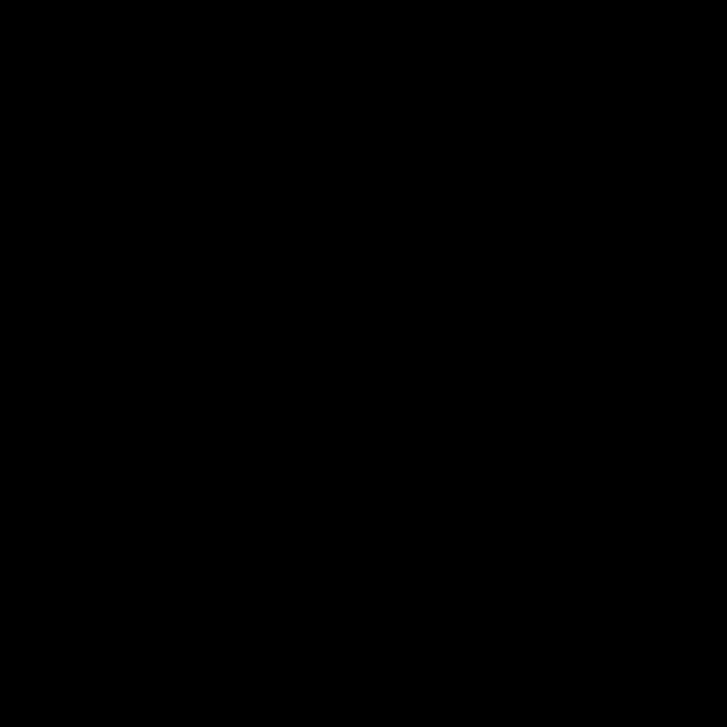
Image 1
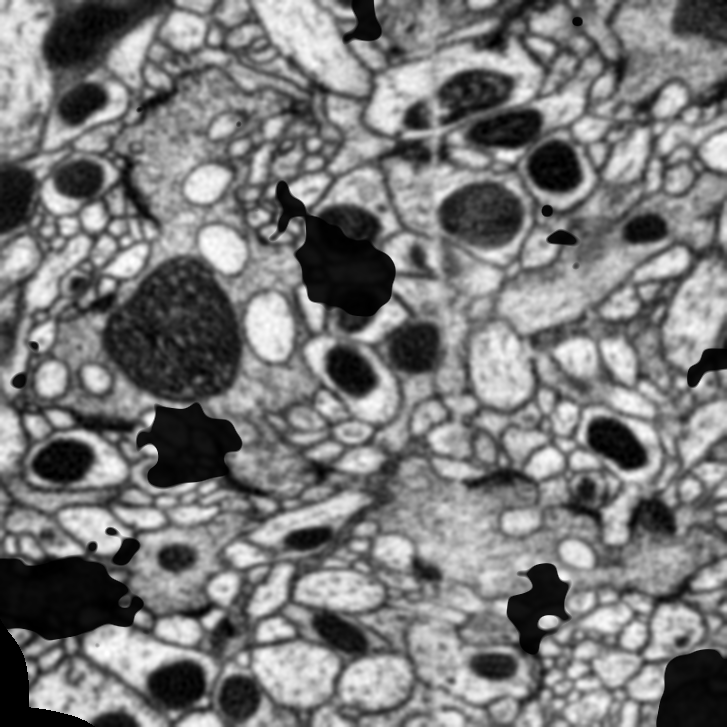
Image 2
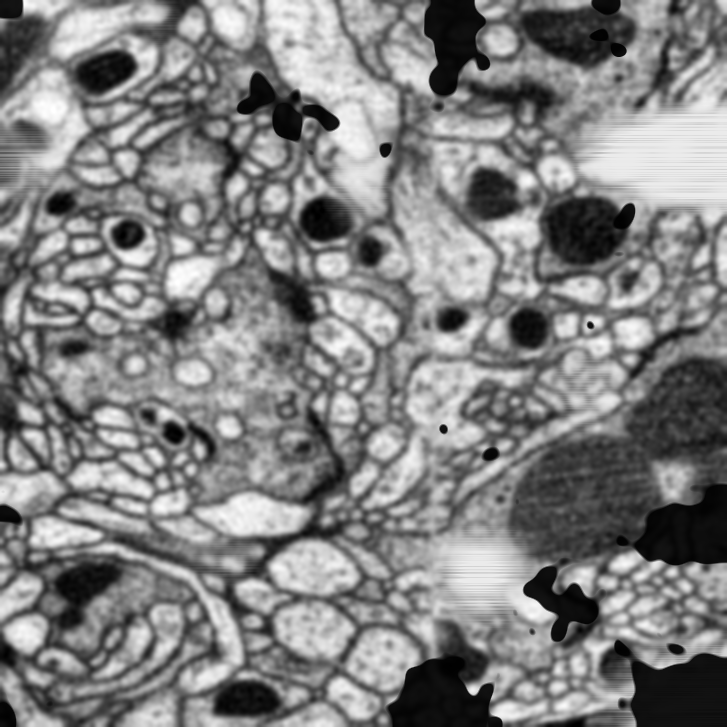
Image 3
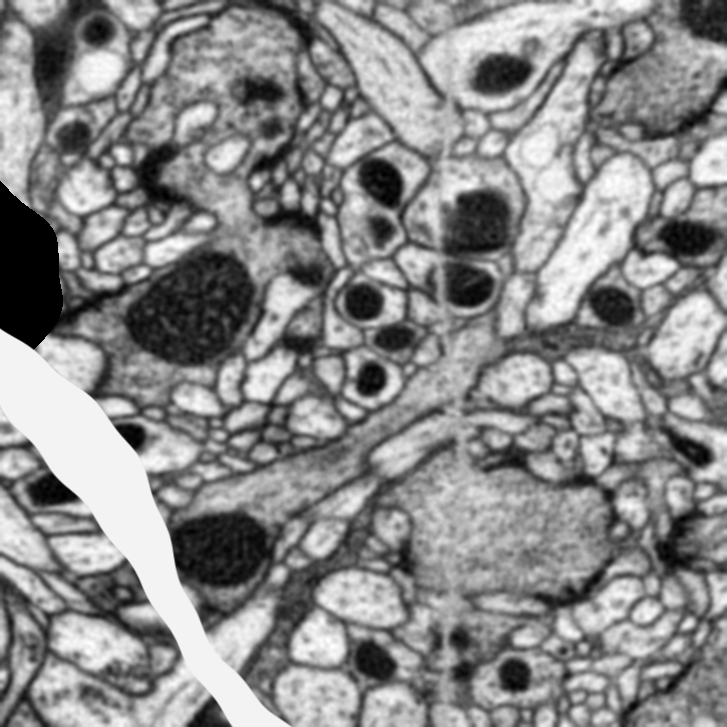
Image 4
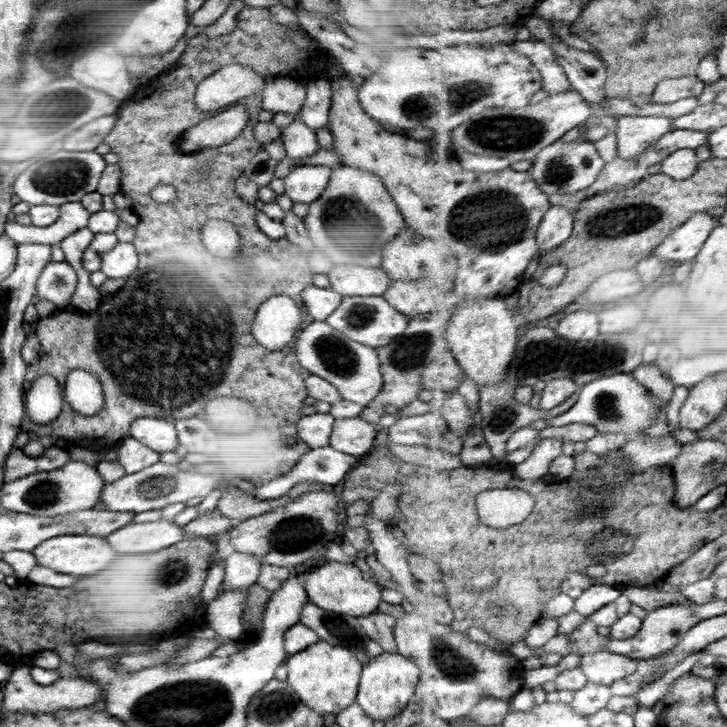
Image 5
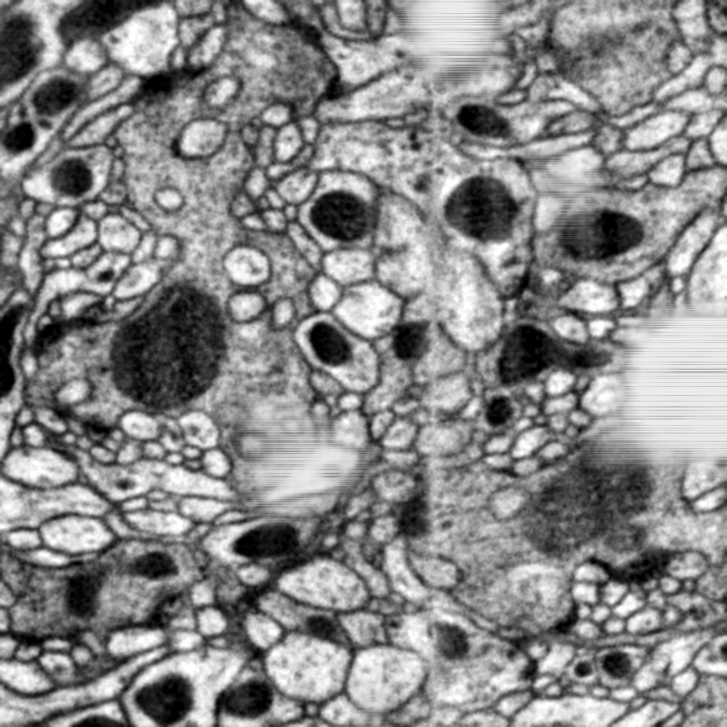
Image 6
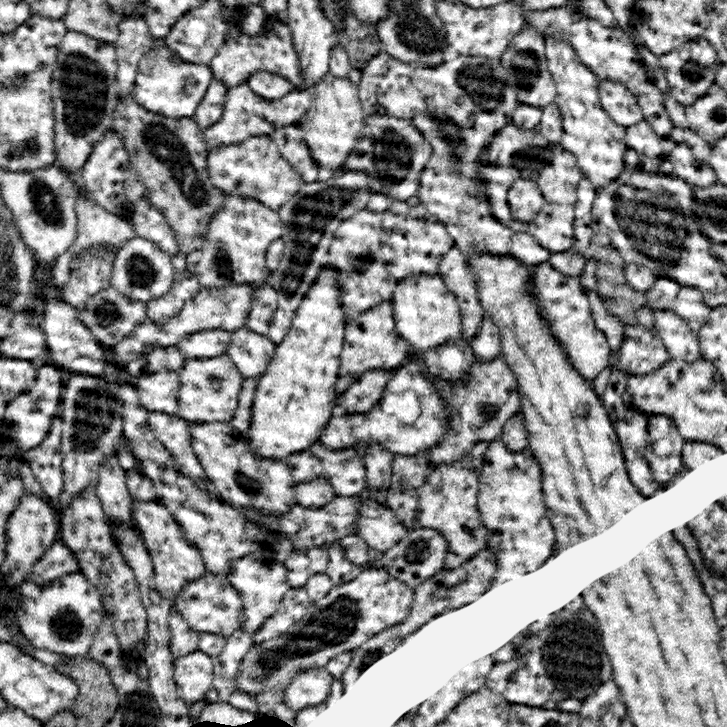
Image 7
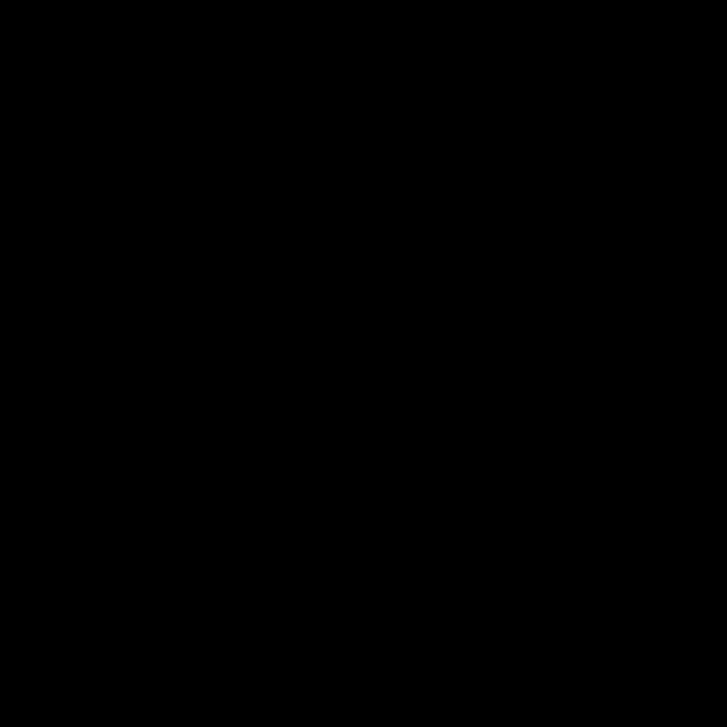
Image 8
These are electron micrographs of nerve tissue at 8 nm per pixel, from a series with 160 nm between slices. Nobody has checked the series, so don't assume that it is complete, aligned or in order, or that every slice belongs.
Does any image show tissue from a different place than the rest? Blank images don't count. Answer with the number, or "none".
7

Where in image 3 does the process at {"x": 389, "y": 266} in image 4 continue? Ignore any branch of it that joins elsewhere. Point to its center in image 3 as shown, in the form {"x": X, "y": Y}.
{"x": 330, "y": 265}

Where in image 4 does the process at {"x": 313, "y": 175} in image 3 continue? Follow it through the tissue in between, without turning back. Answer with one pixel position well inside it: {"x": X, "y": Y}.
{"x": 370, "y": 225}

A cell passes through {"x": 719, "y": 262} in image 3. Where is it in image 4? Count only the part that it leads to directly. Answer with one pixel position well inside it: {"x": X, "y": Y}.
{"x": 684, "y": 346}

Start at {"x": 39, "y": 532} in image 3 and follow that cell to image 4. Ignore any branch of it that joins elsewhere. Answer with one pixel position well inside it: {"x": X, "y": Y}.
{"x": 93, "y": 553}

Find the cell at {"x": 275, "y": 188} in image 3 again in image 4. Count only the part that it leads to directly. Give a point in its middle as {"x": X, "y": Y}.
{"x": 358, "y": 137}

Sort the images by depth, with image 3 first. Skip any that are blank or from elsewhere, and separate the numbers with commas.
3, 6, 5, 2, 4

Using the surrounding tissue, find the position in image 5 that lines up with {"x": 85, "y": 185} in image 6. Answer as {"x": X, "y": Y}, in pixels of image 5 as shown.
{"x": 77, "y": 183}

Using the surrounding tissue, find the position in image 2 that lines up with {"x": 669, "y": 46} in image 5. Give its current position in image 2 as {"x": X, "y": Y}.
{"x": 677, "y": 43}

